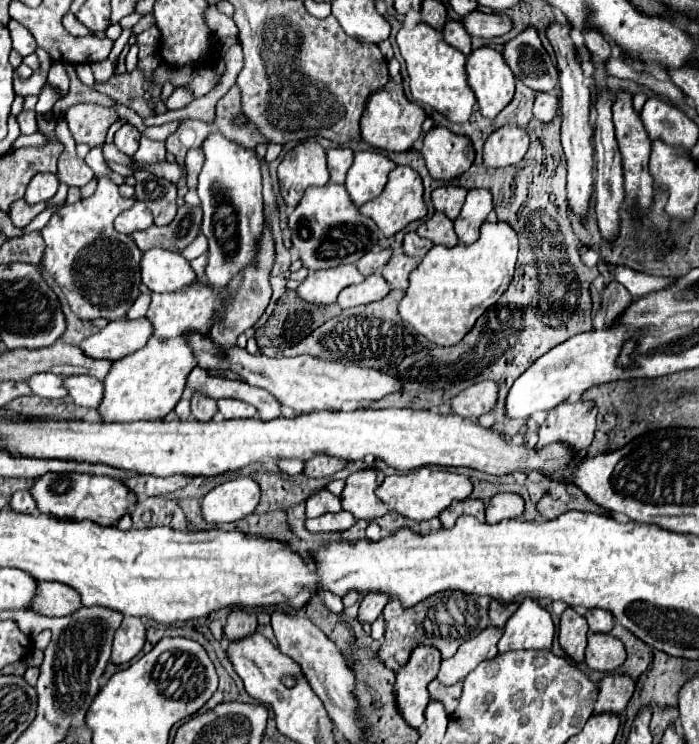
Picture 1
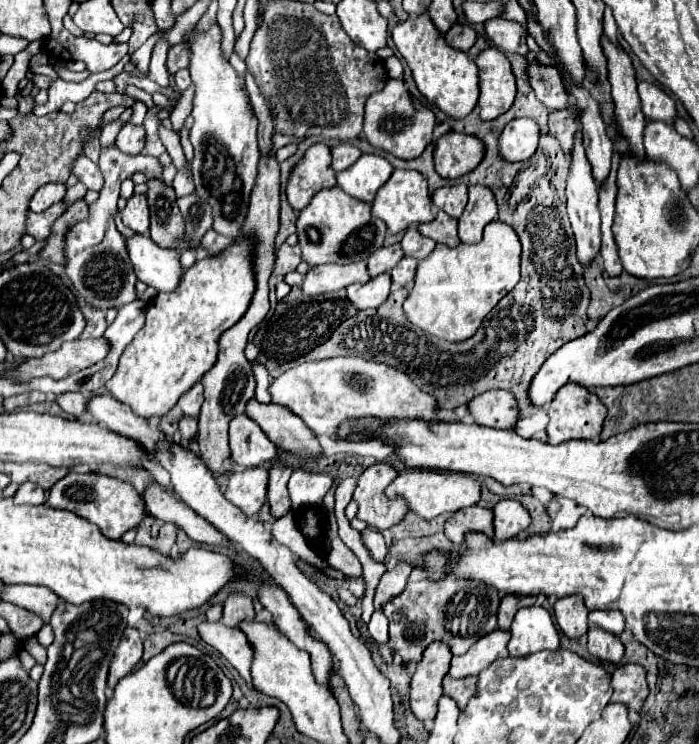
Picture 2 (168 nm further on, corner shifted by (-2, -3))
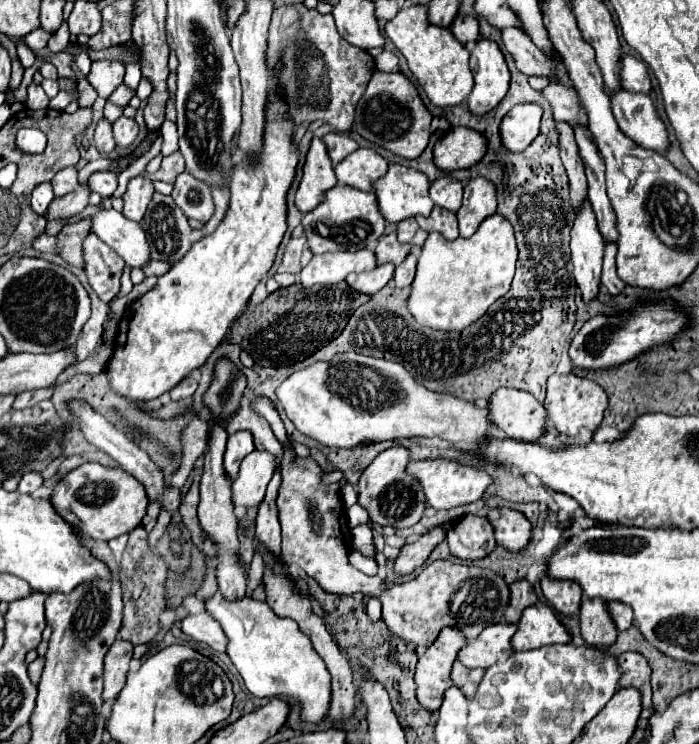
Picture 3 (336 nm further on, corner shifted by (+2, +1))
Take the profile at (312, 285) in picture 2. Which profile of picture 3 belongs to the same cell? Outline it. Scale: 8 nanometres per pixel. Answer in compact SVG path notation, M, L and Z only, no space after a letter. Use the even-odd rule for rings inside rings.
M371 250L359 252L331 252L313 256L311 262L301 270L299 278L303 288L311 288L315 284L331 286L343 282L353 272L369 272L375 268L375 256Z

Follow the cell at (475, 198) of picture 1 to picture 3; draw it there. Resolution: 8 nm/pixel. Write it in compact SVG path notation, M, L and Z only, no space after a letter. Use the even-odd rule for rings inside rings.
M473 178L465 184L463 206L457 212L459 220L459 234L469 238L475 234L479 224L495 214L497 200L495 200L495 186L487 178Z

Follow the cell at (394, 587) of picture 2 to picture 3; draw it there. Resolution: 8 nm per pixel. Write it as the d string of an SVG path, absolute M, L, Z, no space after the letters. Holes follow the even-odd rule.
M433 528L427 534L423 534L417 542L405 544L395 560L395 574L397 576L409 576L413 570L417 570L427 556L431 554L431 550L443 540L443 530L441 528Z

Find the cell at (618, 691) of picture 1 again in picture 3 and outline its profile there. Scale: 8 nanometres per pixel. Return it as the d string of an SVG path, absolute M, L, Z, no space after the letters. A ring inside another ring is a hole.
M625 652L617 658L619 668L621 668L621 678L619 678L619 688L627 688L633 686L641 692L641 718L649 720L653 714L653 706L651 706L651 684L649 684L649 676L651 676L651 668L647 664L647 660L637 654L637 652Z

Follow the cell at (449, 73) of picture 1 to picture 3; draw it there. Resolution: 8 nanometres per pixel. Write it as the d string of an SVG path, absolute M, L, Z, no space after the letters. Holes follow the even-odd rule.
M411 4L399 10L399 14L385 24L385 34L407 58L409 70L435 106L457 106L467 100L475 86L473 72L469 68L469 50L451 36L449 28L429 24L427 6Z

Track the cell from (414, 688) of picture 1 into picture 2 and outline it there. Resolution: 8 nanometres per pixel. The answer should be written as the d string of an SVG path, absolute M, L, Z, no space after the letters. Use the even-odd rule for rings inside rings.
M435 640L425 652L415 668L411 680L411 710L421 722L429 722L437 716L437 702L443 694L443 676L449 672L451 650L445 642Z

